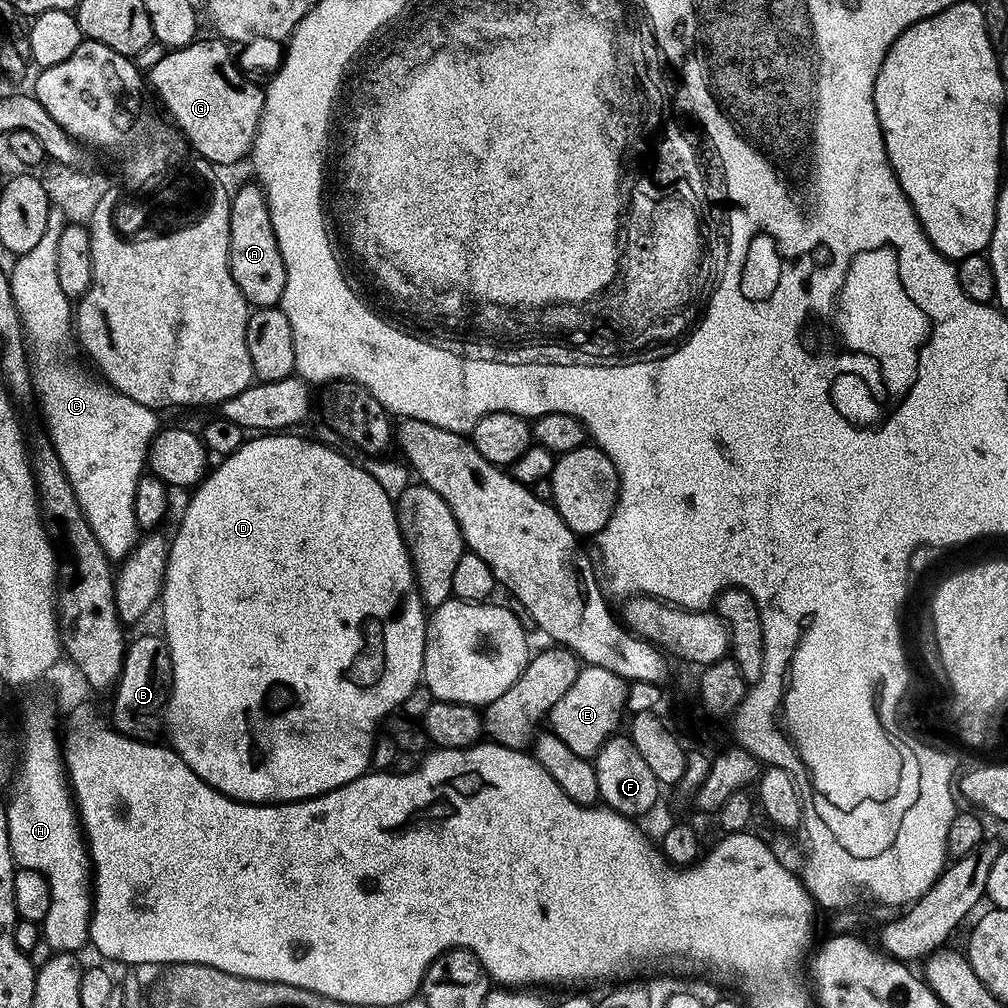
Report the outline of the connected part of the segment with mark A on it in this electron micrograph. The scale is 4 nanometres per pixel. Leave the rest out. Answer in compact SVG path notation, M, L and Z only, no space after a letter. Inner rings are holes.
M256 182L244 184L237 193L231 195L231 198L228 247L230 274L238 290L242 290L245 300L253 309L275 308L284 299L286 266L278 250L278 238L274 238L268 199L264 197L263 188Z

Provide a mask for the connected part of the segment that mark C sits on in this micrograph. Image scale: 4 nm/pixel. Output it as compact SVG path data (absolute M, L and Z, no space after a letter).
M49 207L47 214L46 231L42 234L42 239L33 246L31 250L28 250L26 254L17 257L13 263L13 268L10 268L8 277L9 284L11 286L11 292L13 294L13 300L19 310L22 325L25 330L25 337L30 343L30 356L34 361L34 387L38 397L38 408L44 411L44 420L46 425L46 431L48 433L49 440L52 441L54 450L58 454L58 458L62 462L62 466L66 470L66 478L70 482L70 486L74 490L74 494L78 498L78 506L84 511L84 517L86 522L90 526L90 530L94 530L94 538L98 538L98 542L102 546L102 550L107 554L109 561L120 562L123 561L124 557L136 547L138 539L138 529L136 527L136 519L134 518L134 490L138 490L138 482L140 477L145 475L146 465L148 462L148 448L152 444L153 438L156 437L158 431L158 423L156 424L157 413L153 409L142 406L142 402L134 402L134 398L124 396L120 392L117 392L111 384L105 382L103 379L97 378L95 375L87 376L82 369L76 364L71 364L67 360L68 342L72 340L72 315L73 307L72 302L66 298L62 291L62 286L59 285L58 281L58 270L57 270L57 250L58 250L58 239L62 236L62 230L66 226L65 220L62 218L62 212L56 210L53 207Z

